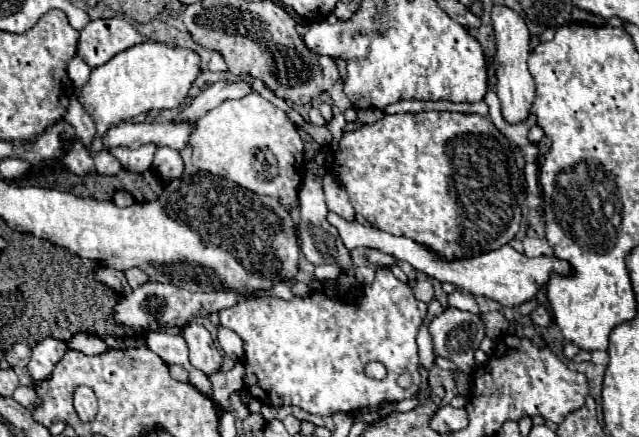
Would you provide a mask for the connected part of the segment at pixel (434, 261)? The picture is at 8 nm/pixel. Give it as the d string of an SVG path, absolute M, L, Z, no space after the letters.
M328 213L328 221L330 225L334 225L340 233L340 239L344 241L344 247L348 251L356 249L356 247L372 247L372 249L380 249L382 253L388 253L388 255L394 255L398 261L406 261L410 263L416 271L422 271L426 273L428 277L432 279L438 279L438 281L448 281L452 285L456 285L458 289L464 289L472 295L484 295L484 297L490 297L494 301L498 301L500 305L508 305L508 307L514 307L514 305L522 305L524 301L530 301L536 297L538 289L548 281L548 277L552 273L570 273L570 265L566 261L560 261L556 257L526 257L518 251L514 251L510 245L504 245L496 251L488 251L488 253L482 253L478 257L470 257L470 259L454 259L454 261L448 261L444 259L442 255L438 255L436 251L430 251L426 245L410 239L410 237L396 237L396 235L390 235L382 229L376 229L372 227L370 223L360 223L360 221L348 221L348 219L342 219L340 215Z

